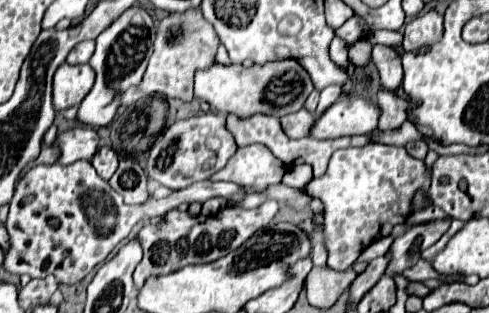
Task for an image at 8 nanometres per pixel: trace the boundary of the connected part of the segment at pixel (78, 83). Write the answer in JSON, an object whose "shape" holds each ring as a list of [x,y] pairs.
{"shape":[[[62,64],[53,76],[52,101],[56,110],[78,106],[94,84],[94,70],[88,64]]]}

